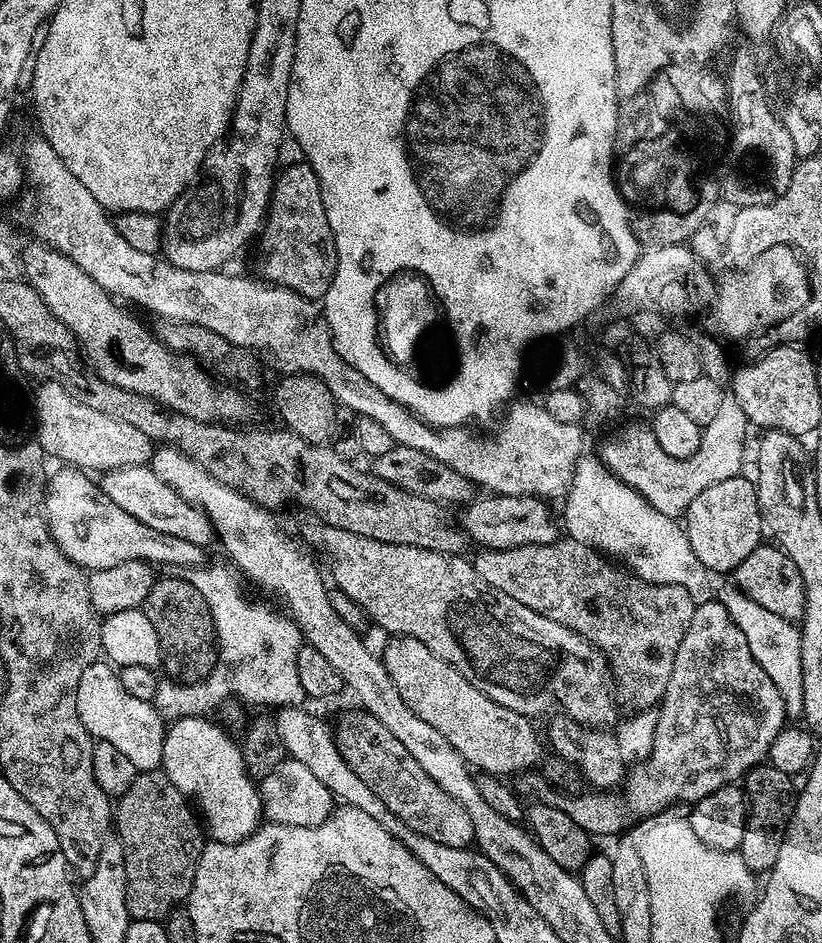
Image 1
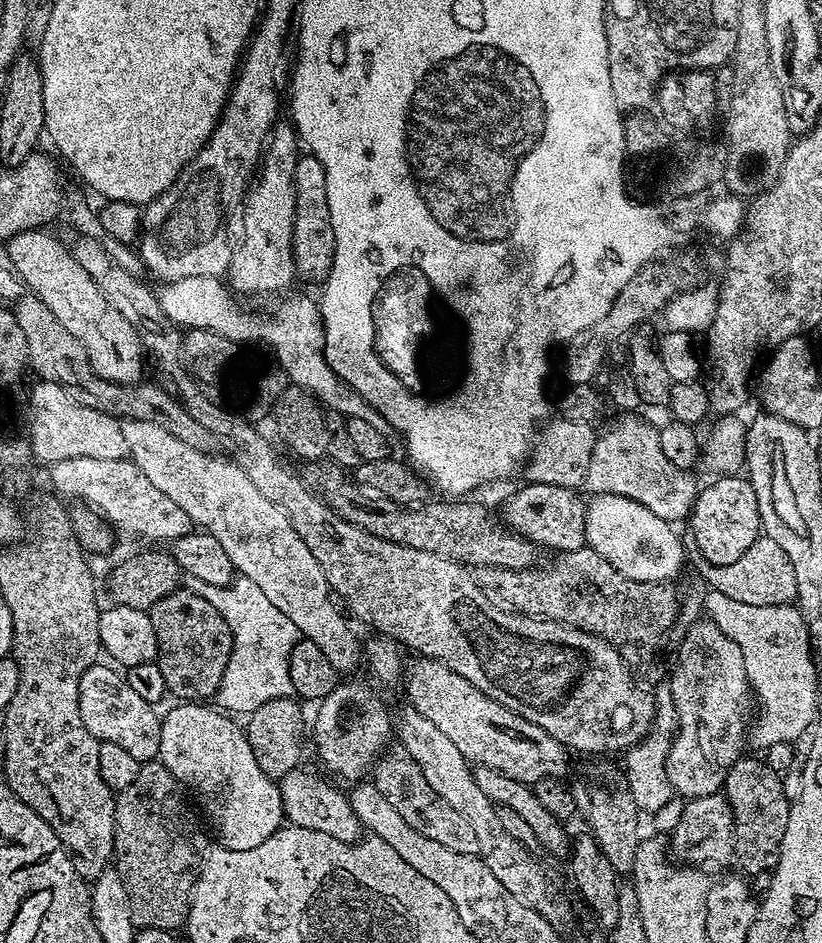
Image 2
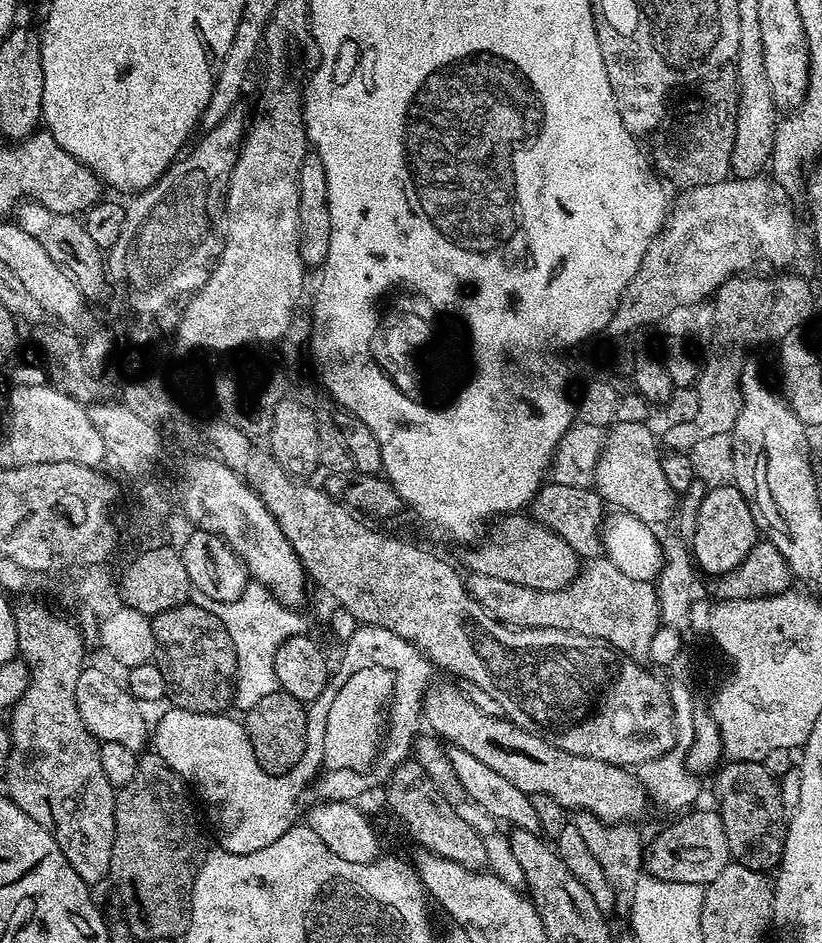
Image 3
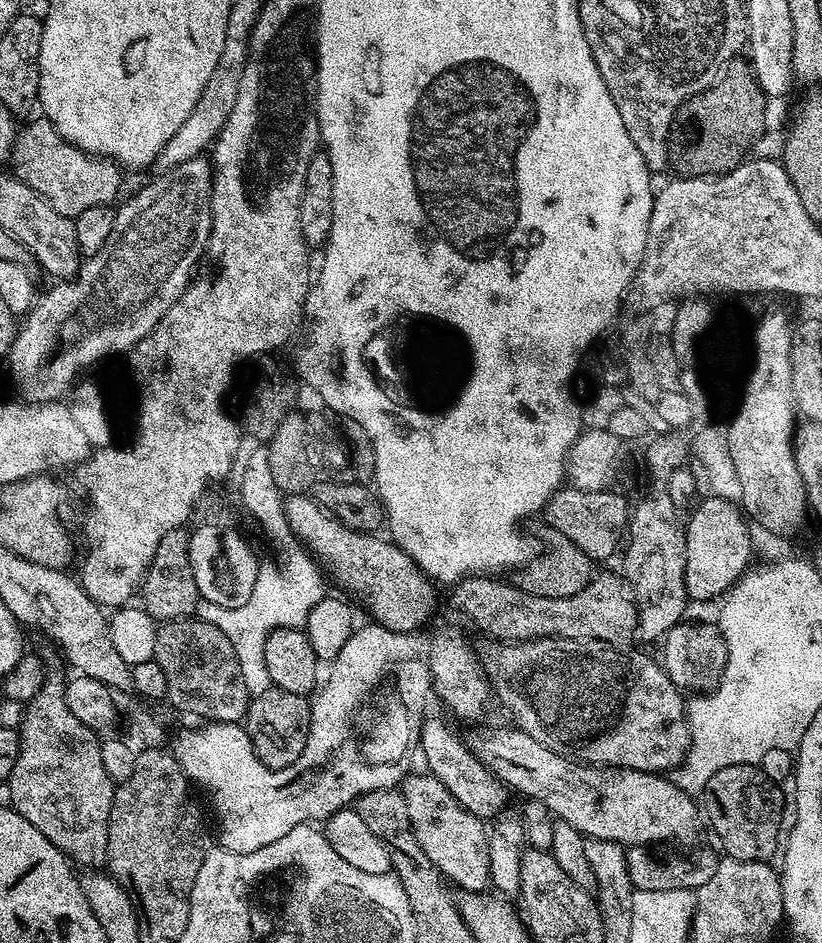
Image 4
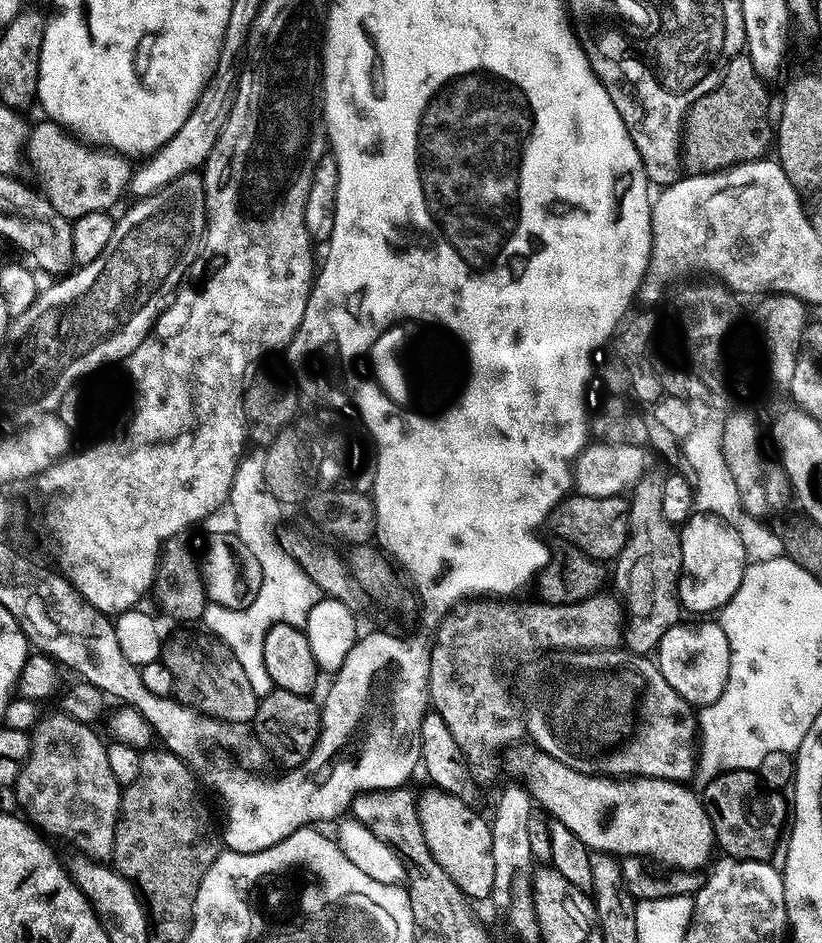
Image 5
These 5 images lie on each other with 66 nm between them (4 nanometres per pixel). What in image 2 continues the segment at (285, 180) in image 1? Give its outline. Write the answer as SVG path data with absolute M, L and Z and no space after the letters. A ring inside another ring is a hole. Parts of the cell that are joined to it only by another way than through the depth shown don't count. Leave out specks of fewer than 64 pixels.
M304 154L294 166L294 194L296 195L296 217L292 231L292 261L296 264L296 275L302 281L322 282L328 276L334 262L334 226L330 222L330 206L326 198L326 170L318 158Z

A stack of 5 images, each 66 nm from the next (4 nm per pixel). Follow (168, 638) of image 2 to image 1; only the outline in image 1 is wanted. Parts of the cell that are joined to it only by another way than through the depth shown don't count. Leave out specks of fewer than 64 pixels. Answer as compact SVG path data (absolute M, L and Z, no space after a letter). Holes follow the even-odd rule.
M176 576L159 577L150 588L146 602L141 605L158 634L163 675L179 684L198 684L217 671L215 660L215 615L210 600L190 581Z

